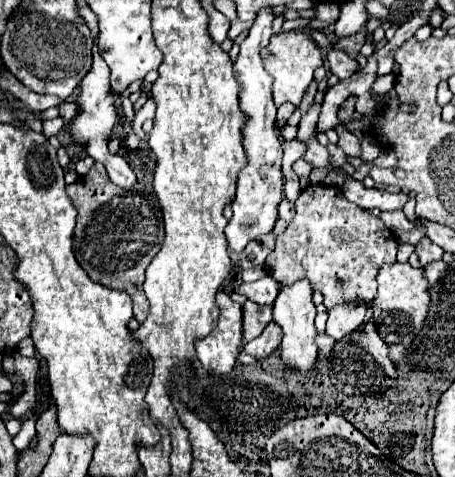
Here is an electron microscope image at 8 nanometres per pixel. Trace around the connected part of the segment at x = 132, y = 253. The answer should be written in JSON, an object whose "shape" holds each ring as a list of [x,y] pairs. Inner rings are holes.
{"shape":[[[94,164],[86,176],[80,176],[78,182],[66,186],[66,192],[78,210],[76,216],[76,228],[74,228],[74,254],[78,264],[86,270],[86,274],[112,290],[126,290],[130,292],[134,300],[134,316],[142,322],[148,316],[148,302],[146,296],[142,294],[142,282],[144,282],[144,272],[154,254],[160,250],[162,240],[164,240],[164,224],[162,224],[162,212],[158,198],[152,190],[152,172],[140,172],[138,174],[138,184],[132,190],[124,190],[116,184],[106,174],[106,168],[102,164]]]}

